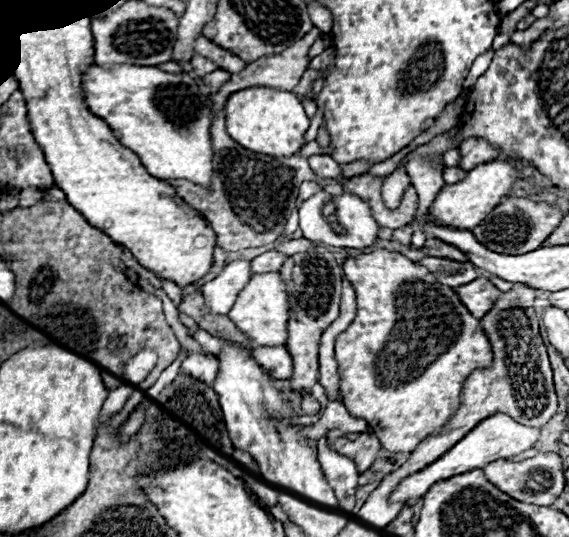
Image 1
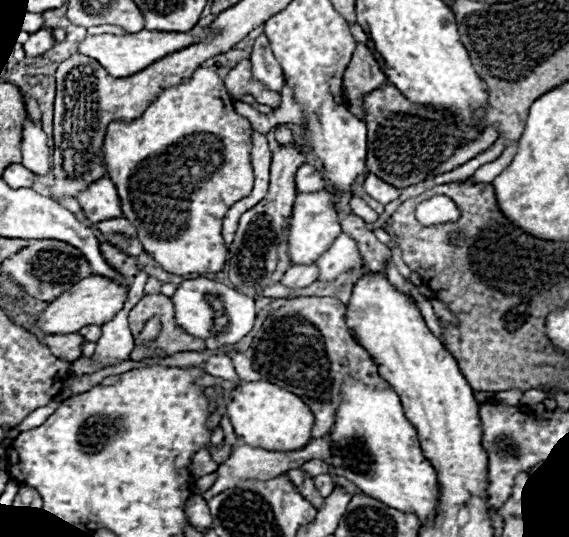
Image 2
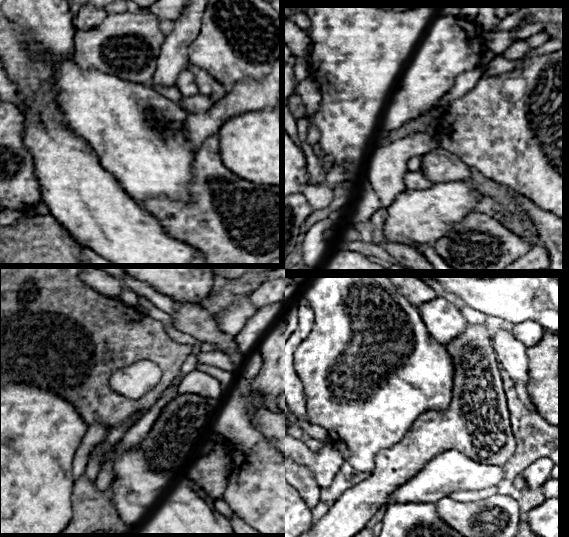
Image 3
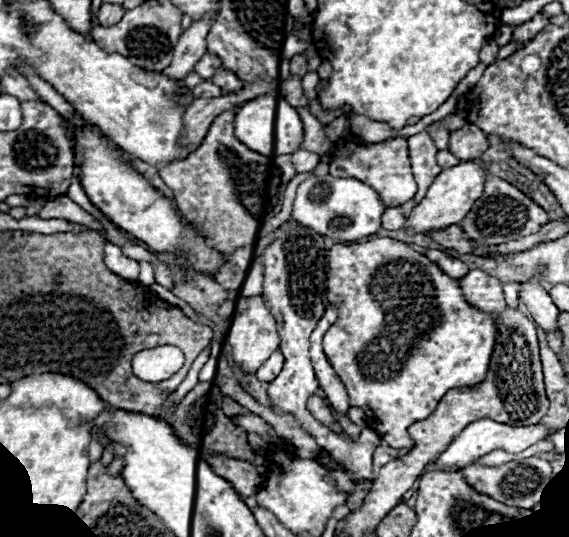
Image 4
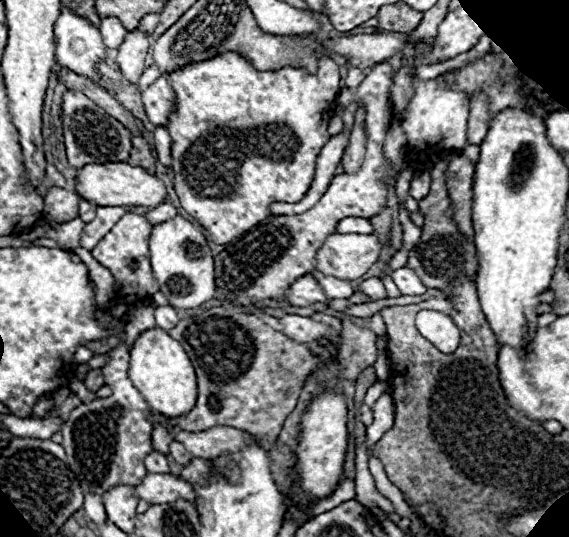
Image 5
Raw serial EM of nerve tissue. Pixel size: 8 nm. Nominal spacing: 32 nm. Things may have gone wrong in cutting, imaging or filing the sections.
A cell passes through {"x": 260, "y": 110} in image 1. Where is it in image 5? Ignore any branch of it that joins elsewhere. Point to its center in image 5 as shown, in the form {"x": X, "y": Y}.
{"x": 160, "y": 370}

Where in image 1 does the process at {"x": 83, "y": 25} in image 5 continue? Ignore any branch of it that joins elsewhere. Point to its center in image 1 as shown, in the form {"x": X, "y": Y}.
{"x": 561, "y": 267}

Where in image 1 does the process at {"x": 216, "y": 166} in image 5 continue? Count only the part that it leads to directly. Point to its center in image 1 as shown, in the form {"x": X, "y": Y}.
{"x": 406, "y": 358}

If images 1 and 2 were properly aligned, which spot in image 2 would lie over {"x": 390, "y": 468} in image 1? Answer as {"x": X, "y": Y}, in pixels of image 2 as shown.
{"x": 219, "y": 58}

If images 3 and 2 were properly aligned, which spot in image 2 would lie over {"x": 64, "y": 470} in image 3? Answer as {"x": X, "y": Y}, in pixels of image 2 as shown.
{"x": 527, "y": 148}

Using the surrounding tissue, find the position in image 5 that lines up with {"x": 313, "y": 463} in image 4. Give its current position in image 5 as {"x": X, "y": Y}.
{"x": 401, "y": 127}

